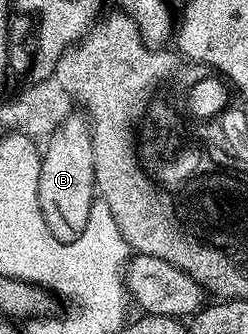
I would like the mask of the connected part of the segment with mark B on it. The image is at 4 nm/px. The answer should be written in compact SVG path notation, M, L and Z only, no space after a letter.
M74 111L41 149L43 163L39 176L39 202L41 213L49 231L59 241L75 241L85 231L91 218L91 204L97 199L95 172L93 171L93 139L91 122L82 112Z

